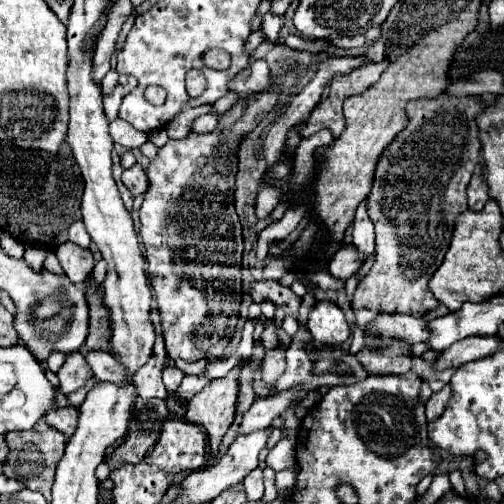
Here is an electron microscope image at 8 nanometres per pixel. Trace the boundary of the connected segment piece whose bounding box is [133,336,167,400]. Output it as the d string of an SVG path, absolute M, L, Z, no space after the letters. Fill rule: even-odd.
M157 336L151 360L133 374L133 384L135 384L139 398L143 398L143 400L167 398L167 390L161 380L161 372L165 368L165 362L167 362L167 352L164 339Z

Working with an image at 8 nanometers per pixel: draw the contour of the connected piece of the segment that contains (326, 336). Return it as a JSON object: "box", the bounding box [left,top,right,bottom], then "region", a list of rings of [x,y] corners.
{"box":[307,300,351,346],"region":[[[317,300],[307,318],[307,328],[319,344],[339,346],[351,336],[344,312],[330,300]]]}

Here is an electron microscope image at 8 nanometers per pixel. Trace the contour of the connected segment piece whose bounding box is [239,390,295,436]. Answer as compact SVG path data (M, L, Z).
M295 390L273 394L271 398L255 400L253 406L243 414L243 420L239 424L239 434L247 436L251 432L265 430L273 422L273 418L283 414L283 410L291 404L293 396L295 396Z

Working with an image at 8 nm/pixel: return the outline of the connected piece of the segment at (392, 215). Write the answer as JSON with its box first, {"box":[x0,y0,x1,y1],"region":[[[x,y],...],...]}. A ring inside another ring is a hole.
{"box":[353,96,485,314],"region":[[[437,96],[433,100],[413,100],[407,106],[409,124],[403,128],[395,140],[379,156],[373,186],[367,202],[367,214],[375,224],[375,242],[377,258],[369,274],[357,284],[353,310],[379,310],[379,312],[401,312],[417,314],[431,308],[437,308],[439,302],[431,296],[427,282],[443,262],[443,256],[449,248],[455,220],[461,212],[467,210],[467,186],[479,164],[479,128],[475,116],[485,108],[473,96]]]}

